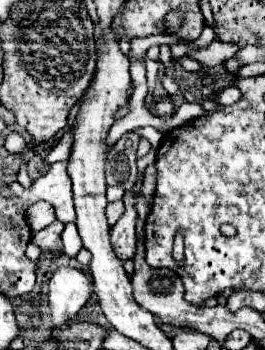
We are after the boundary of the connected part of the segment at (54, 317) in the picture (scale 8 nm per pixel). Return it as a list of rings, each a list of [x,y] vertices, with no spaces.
[[[61,267],[49,281],[51,327],[59,329],[73,321],[81,307],[91,299],[93,279],[77,267]]]

